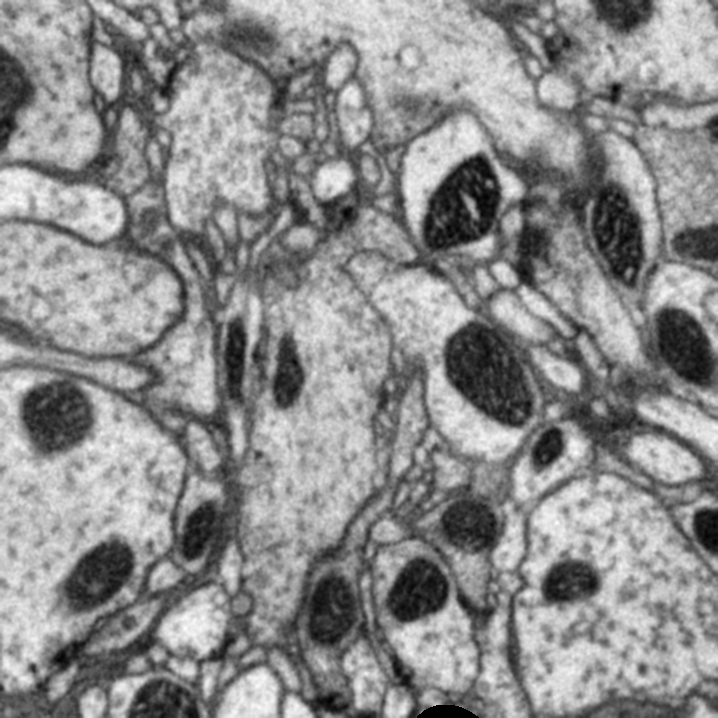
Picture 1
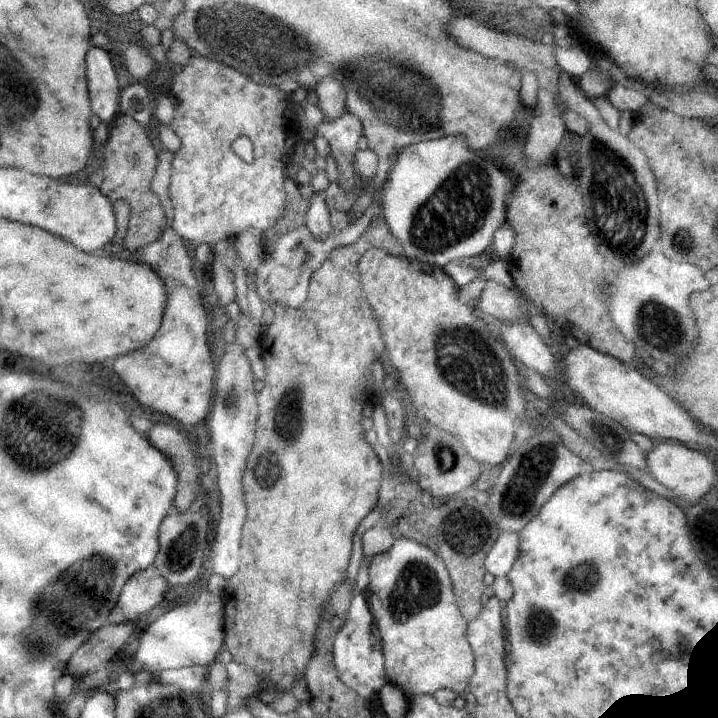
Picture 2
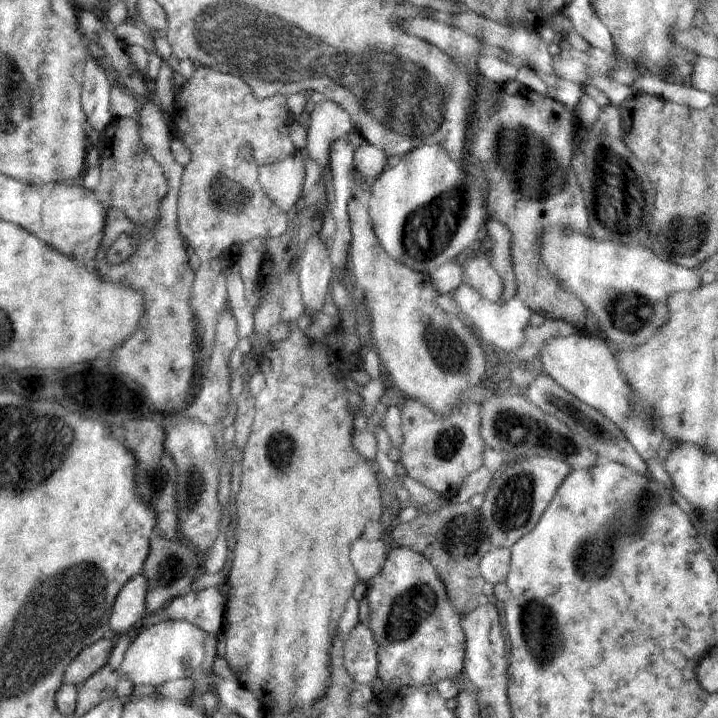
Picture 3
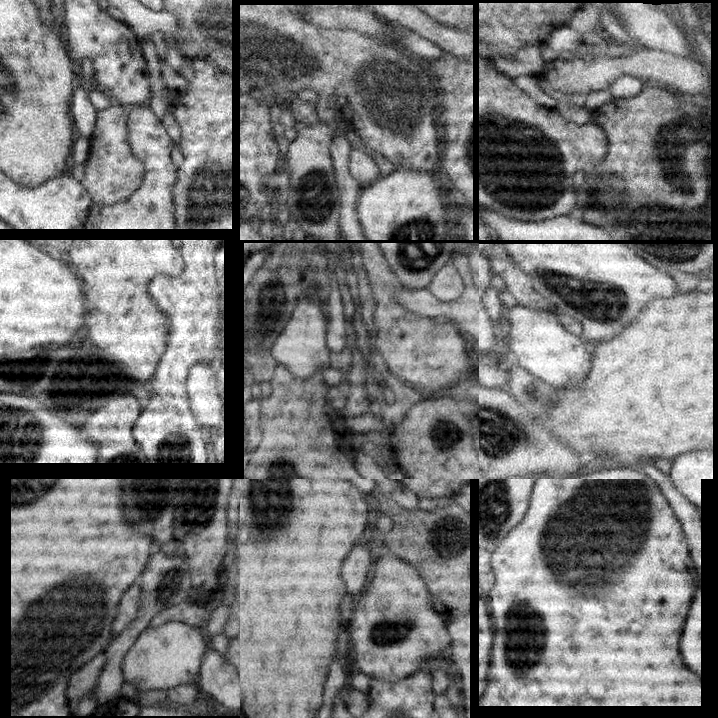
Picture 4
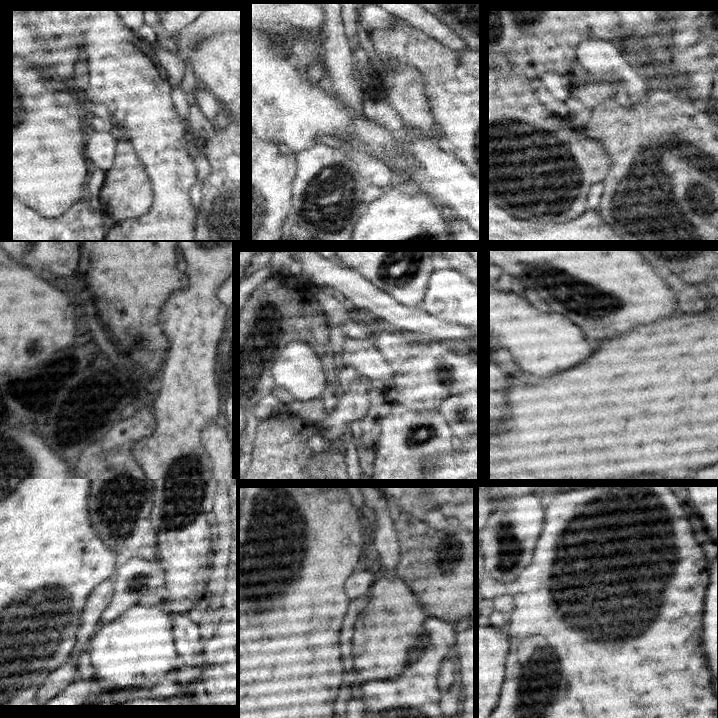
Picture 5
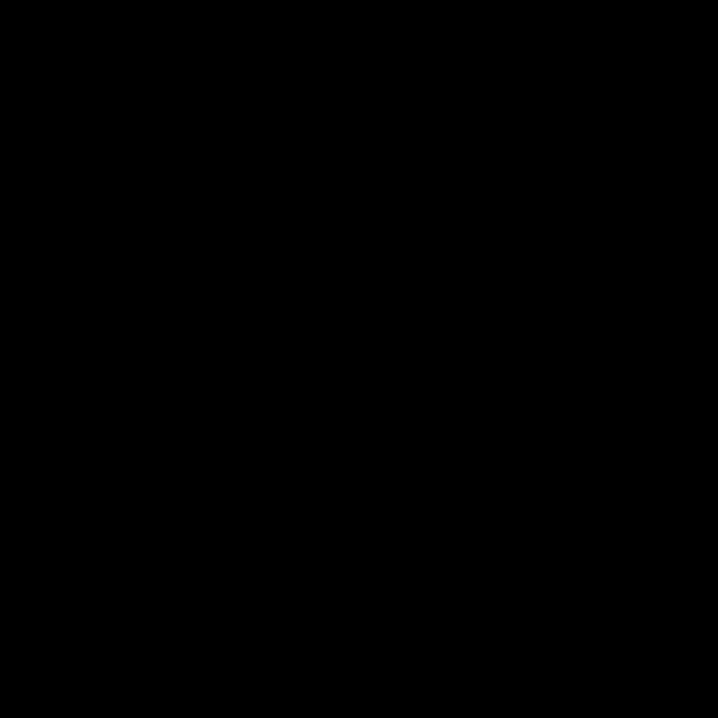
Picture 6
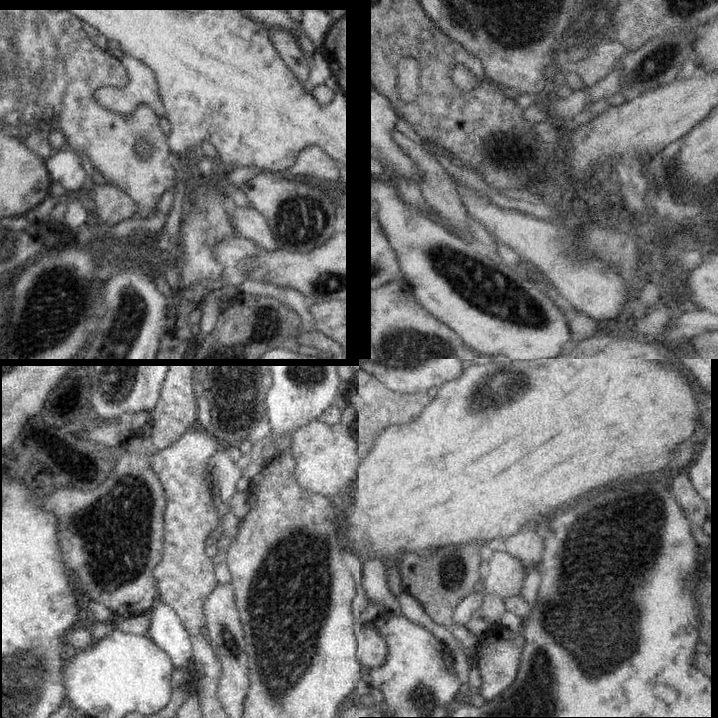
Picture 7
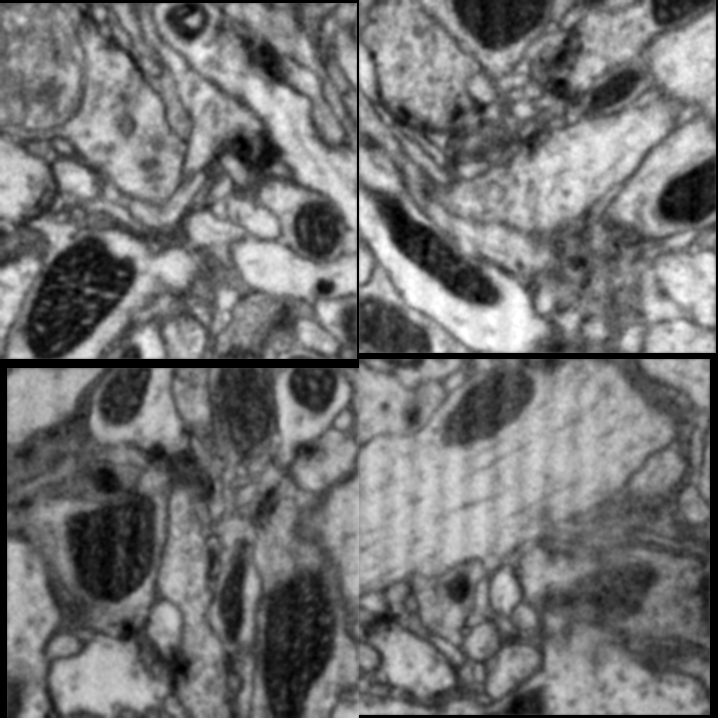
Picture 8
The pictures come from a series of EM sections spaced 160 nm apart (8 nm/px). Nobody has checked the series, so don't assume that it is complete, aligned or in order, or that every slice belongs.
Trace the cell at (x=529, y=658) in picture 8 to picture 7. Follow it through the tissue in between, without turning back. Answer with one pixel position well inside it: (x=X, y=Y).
(x=499, y=651)

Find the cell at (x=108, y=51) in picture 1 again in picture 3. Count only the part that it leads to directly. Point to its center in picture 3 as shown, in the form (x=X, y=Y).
(x=96, y=99)

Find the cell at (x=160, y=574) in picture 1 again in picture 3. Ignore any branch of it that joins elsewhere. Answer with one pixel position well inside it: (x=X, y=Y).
(x=131, y=604)

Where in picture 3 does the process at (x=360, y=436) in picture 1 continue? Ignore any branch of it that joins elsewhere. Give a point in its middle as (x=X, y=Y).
(x=305, y=495)

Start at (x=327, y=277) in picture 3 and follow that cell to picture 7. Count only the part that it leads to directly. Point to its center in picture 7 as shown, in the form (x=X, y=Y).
(x=306, y=384)

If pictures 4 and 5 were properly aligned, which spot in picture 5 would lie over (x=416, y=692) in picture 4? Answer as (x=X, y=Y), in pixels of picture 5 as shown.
(x=419, y=702)

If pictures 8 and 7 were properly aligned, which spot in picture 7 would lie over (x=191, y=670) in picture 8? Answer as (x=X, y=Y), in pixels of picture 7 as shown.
(x=187, y=669)

